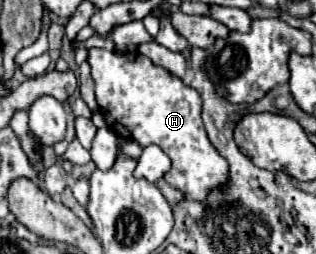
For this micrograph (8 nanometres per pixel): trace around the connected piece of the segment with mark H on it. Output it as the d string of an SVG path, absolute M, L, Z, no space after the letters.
M91 48L87 62L91 64L91 76L95 80L95 100L105 116L107 126L127 140L135 140L141 146L157 144L169 158L171 170L165 174L165 180L179 188L191 200L205 200L209 190L221 186L227 180L227 160L211 146L207 132L201 120L201 96L191 86L185 86L173 74L167 74L161 66L155 66L147 56L137 52L109 52L103 48Z

